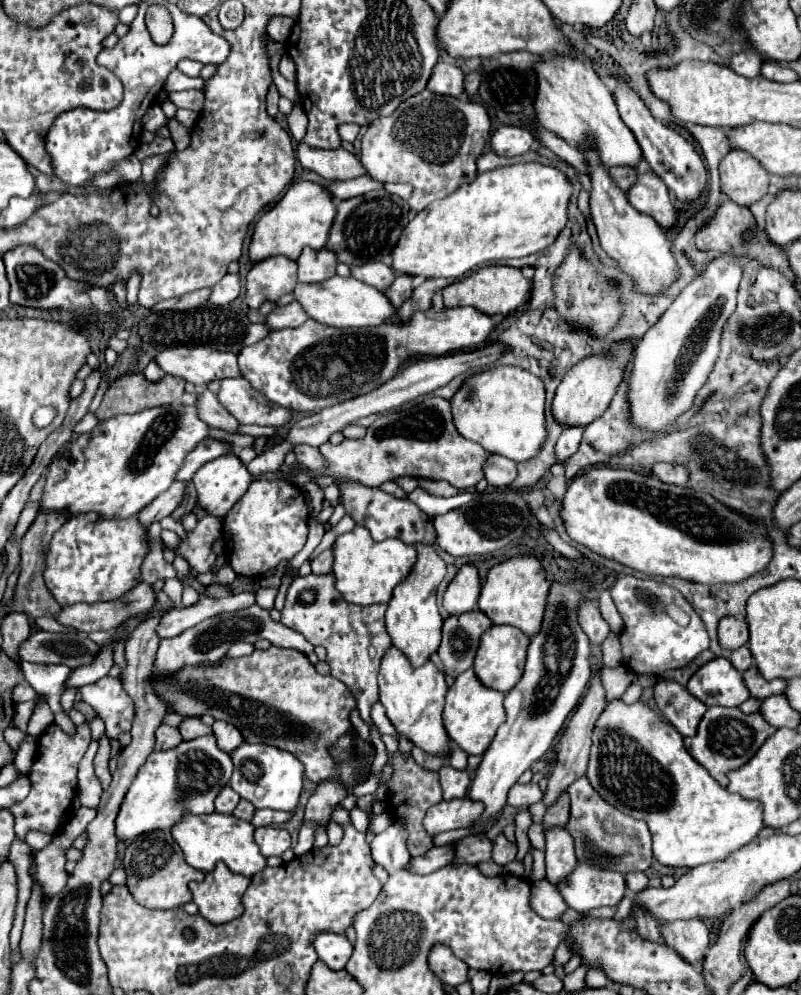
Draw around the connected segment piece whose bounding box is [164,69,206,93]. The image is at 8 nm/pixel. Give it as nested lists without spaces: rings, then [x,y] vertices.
[[[174,69],[170,75],[168,75],[168,79],[166,79],[166,85],[164,85],[164,89],[168,91],[168,93],[172,93],[172,91],[182,91],[182,89],[202,89],[204,91],[204,85],[206,85],[206,81],[202,79],[202,77],[186,77],[184,73],[180,73],[178,69]]]

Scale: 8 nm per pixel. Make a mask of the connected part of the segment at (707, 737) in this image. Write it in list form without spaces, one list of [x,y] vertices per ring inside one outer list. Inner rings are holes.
[[[708,707],[706,715],[702,717],[698,731],[694,737],[686,737],[684,745],[688,753],[694,757],[698,765],[702,765],[722,787],[728,785],[726,773],[732,769],[742,767],[752,759],[752,755],[760,749],[760,745],[774,733],[776,729],[764,721],[760,713],[744,715],[740,709],[732,707]]]

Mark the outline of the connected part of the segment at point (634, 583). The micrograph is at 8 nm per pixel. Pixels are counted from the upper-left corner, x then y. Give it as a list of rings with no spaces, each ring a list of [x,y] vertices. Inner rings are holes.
[[[618,577],[614,587],[610,589],[614,605],[618,607],[620,617],[624,619],[624,629],[620,635],[622,643],[622,663],[638,673],[638,675],[660,675],[668,669],[678,669],[698,657],[708,649],[708,633],[704,631],[704,623],[696,617],[696,611],[688,601],[684,601],[678,589],[672,589],[654,579],[640,577]],[[676,615],[686,615],[686,625],[676,621]]]

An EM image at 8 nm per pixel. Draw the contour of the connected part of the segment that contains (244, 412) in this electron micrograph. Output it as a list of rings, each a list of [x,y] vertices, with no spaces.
[[[224,379],[220,383],[218,401],[242,423],[242,425],[272,425],[282,427],[292,419],[290,409],[280,409],[280,405],[272,405],[266,397],[260,397],[248,381]]]

